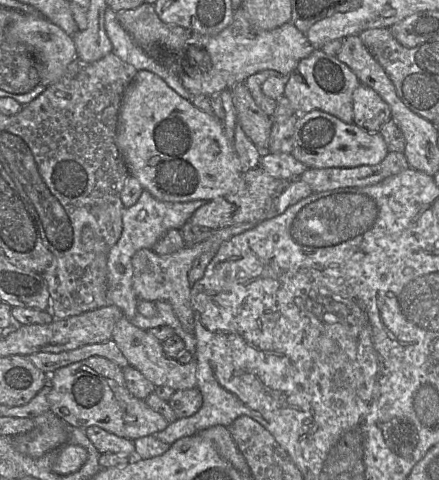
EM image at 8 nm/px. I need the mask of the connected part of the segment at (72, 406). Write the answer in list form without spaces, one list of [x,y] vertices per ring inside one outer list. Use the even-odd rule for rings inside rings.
[[[92,356],[59,368],[49,376],[48,384],[50,385],[50,392],[47,400],[50,411],[67,425],[84,431],[88,427],[96,426],[118,437],[134,441],[141,437],[155,435],[169,425],[164,417],[153,411],[144,400],[134,397],[128,391],[122,369],[106,358]]]

